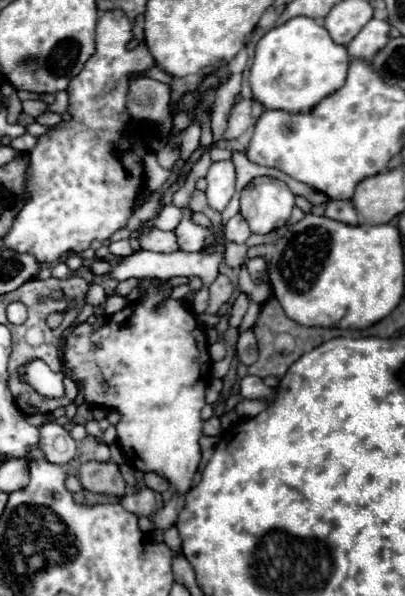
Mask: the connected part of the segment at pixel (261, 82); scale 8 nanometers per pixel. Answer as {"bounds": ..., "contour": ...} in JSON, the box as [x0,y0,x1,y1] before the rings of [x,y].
{"bounds":[249,16,347,114],"contour":[[[305,16],[291,18],[289,22],[269,30],[255,46],[249,74],[253,100],[263,104],[265,110],[285,110],[291,114],[307,112],[343,86],[347,64],[347,48],[335,44],[319,20]]]}

